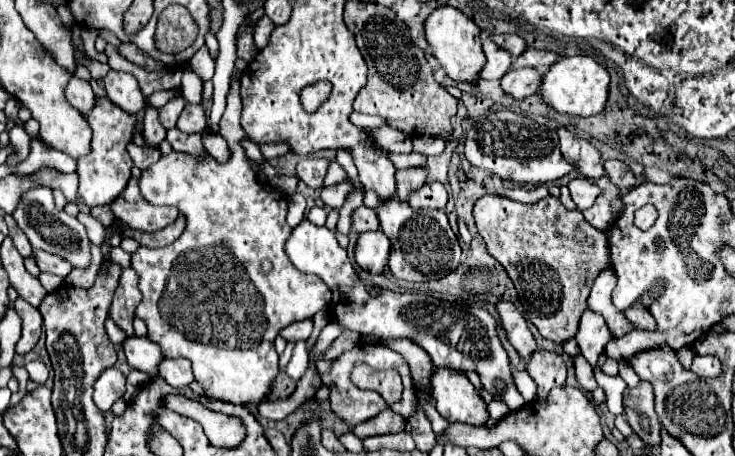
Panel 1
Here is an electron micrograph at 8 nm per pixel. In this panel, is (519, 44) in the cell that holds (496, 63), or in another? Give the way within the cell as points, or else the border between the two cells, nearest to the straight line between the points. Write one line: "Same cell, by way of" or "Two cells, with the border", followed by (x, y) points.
Two cells, with the border (490, 35), (490, 39), (493, 42), (495, 42), (495, 44), (498, 44), (499, 48), (504, 48), (507, 52), (510, 52), (511, 56), (514, 59)

